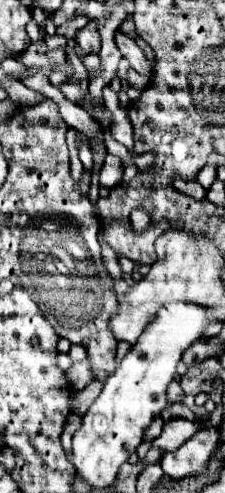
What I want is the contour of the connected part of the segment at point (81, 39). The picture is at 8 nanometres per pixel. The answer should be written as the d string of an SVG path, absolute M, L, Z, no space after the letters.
M90 19L86 27L76 31L76 43L82 49L82 53L98 53L100 51L100 33L98 33L96 19Z

